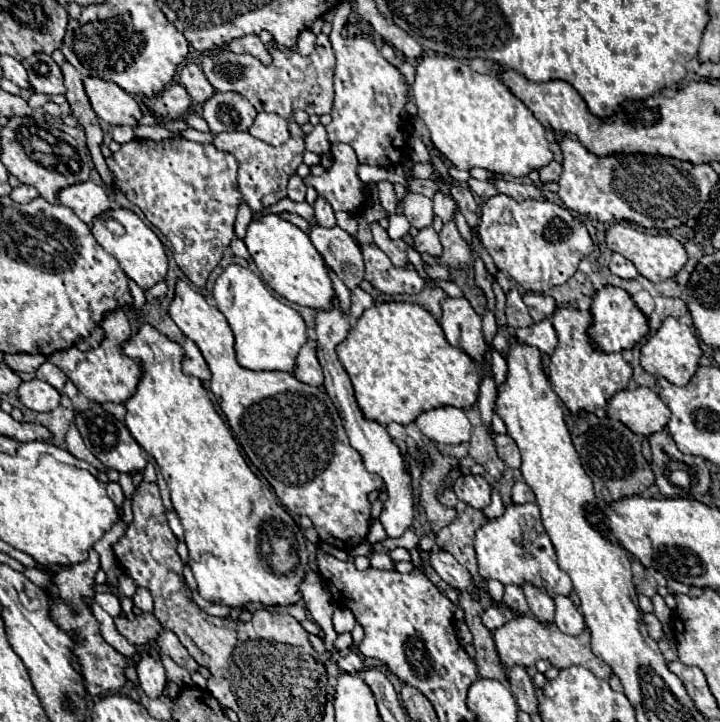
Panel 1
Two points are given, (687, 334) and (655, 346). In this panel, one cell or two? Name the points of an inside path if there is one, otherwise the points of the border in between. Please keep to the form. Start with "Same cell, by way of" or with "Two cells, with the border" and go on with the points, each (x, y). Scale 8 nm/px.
Same cell, by way of (664, 347)

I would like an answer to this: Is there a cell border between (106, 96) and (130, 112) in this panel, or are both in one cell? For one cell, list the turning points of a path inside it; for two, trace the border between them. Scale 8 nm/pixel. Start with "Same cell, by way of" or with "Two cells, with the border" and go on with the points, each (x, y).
Same cell, by way of (118, 106)

